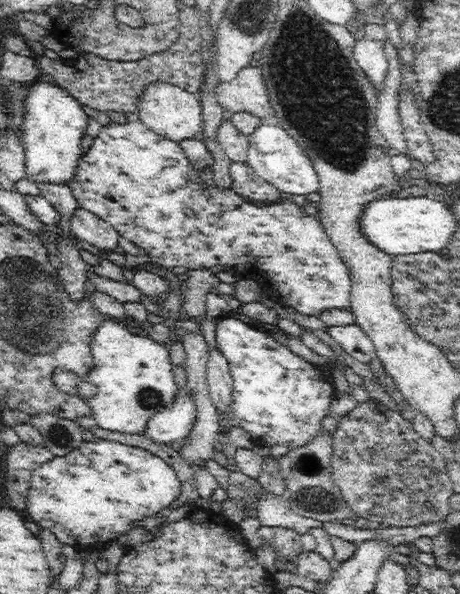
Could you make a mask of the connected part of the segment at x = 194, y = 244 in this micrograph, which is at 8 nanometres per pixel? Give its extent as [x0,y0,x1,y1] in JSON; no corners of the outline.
[67,111,352,317]

